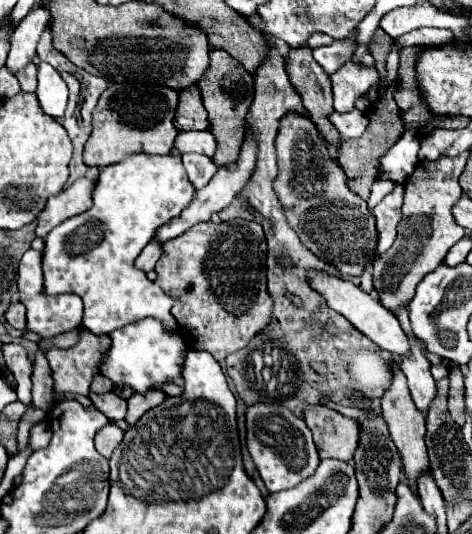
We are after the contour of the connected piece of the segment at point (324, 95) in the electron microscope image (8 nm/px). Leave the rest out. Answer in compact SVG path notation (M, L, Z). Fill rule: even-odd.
M309 46L293 48L287 60L287 72L291 84L303 98L303 106L307 108L311 120L317 124L319 132L327 140L329 146L341 146L341 132L327 122L327 112L335 112L331 100L331 82L325 70L311 56Z

